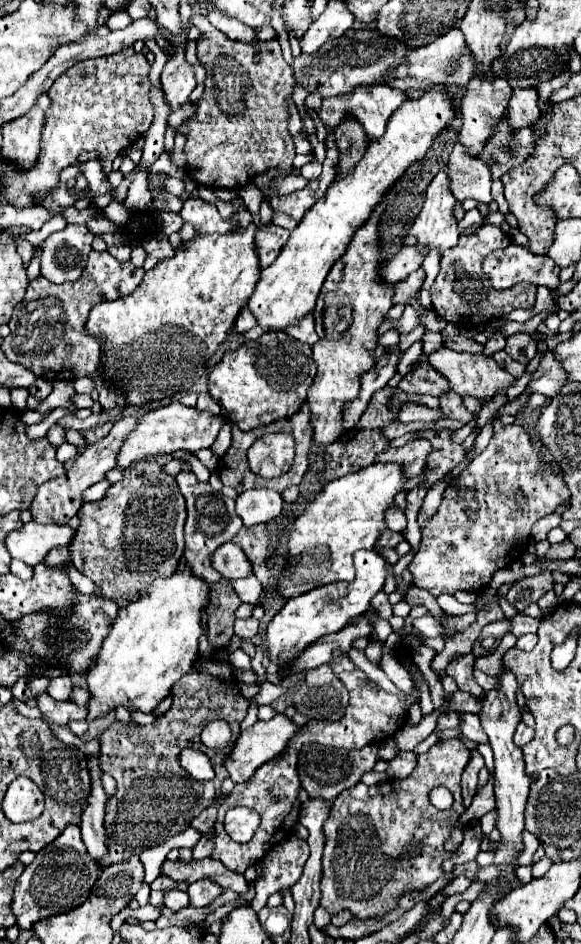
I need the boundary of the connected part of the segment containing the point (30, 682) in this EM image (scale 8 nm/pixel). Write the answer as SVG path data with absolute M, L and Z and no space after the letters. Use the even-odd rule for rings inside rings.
M20 678L20 682L16 682L16 686L12 688L12 694L16 700L28 704L28 706L36 706L36 694L44 692L48 688L48 678Z

